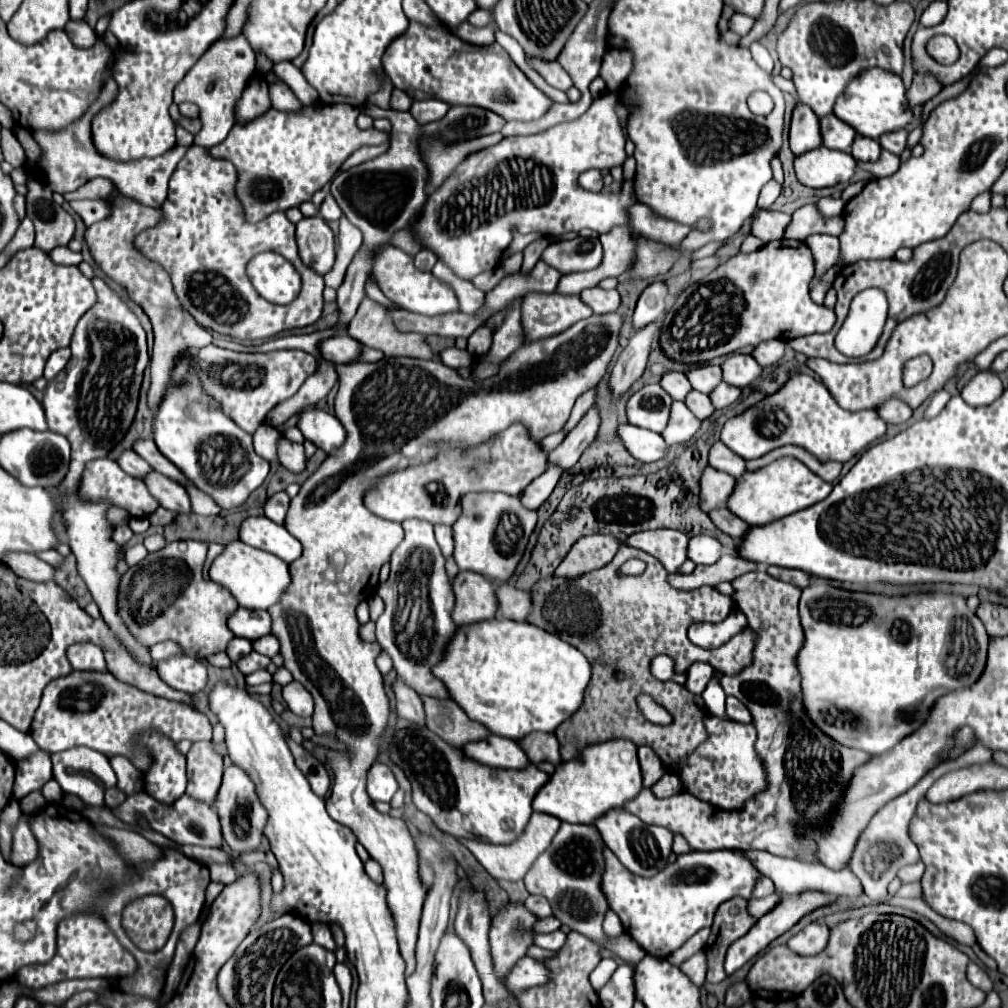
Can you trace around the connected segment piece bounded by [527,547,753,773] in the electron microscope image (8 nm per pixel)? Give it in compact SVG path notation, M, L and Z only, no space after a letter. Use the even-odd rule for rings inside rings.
M621 547L617 551L615 559L607 567L589 571L589 573L581 575L579 579L567 579L567 577L555 577L555 575L547 577L547 579L539 579L531 587L529 593L531 593L533 607L527 617L527 623L561 637L563 641L567 641L569 645L579 649L591 663L591 681L585 689L581 707L565 723L561 723L561 727L555 729L555 735L559 739L559 753L561 753L563 761L569 761L575 755L579 755L579 751L589 743L599 743L599 741L621 737L621 739L633 741L635 745L649 745L659 755L665 769L675 773L677 767L681 767L685 763L687 755L699 743L705 741L703 717L707 715L707 711L705 711L705 703L703 703L701 695L693 695L693 693L685 691L685 687L677 685L675 681L655 679L651 675L653 657L669 655L675 661L675 667L673 667L675 673L685 673L691 663L703 661L703 663L713 665L713 669L723 671L725 675L735 675L737 671L741 671L743 667L747 667L751 663L753 633L747 629L737 633L733 639L729 639L719 649L699 649L697 645L693 645L687 639L687 629L693 623L705 623L705 621L719 623L725 619L725 615L731 611L731 605L733 605L733 601L727 595L721 595L713 587L699 587L695 591L679 591L679 589L669 587L667 571L657 563L657 559L653 559L651 555L637 551L633 547ZM631 557L645 561L645 565L647 565L645 571L641 575L619 575L619 567ZM637 695L649 695L649 697L653 697L655 703L661 703L665 709L669 709L669 713L673 715L673 723L667 727L661 727L661 725L653 725L651 721L647 721L643 717L643 713L637 709Z

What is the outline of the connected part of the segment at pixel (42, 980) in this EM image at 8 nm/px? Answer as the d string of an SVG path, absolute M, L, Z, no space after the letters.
M85 913L73 915L61 921L57 931L57 955L51 959L49 965L27 965L19 975L19 983L29 989L41 989L65 979L83 979L83 977L123 977L131 975L137 969L133 955L121 947L117 937L105 925L99 915Z

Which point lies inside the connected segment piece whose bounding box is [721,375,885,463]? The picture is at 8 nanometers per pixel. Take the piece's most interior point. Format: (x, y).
(814, 420)

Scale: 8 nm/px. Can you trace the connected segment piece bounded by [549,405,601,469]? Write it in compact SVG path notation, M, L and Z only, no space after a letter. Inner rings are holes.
M593 405L583 417L581 421L575 425L575 429L569 431L569 435L565 437L565 441L549 453L549 465L551 463L559 463L563 469L569 469L577 463L577 459L581 457L581 453L595 441L595 435L599 431L599 409Z

